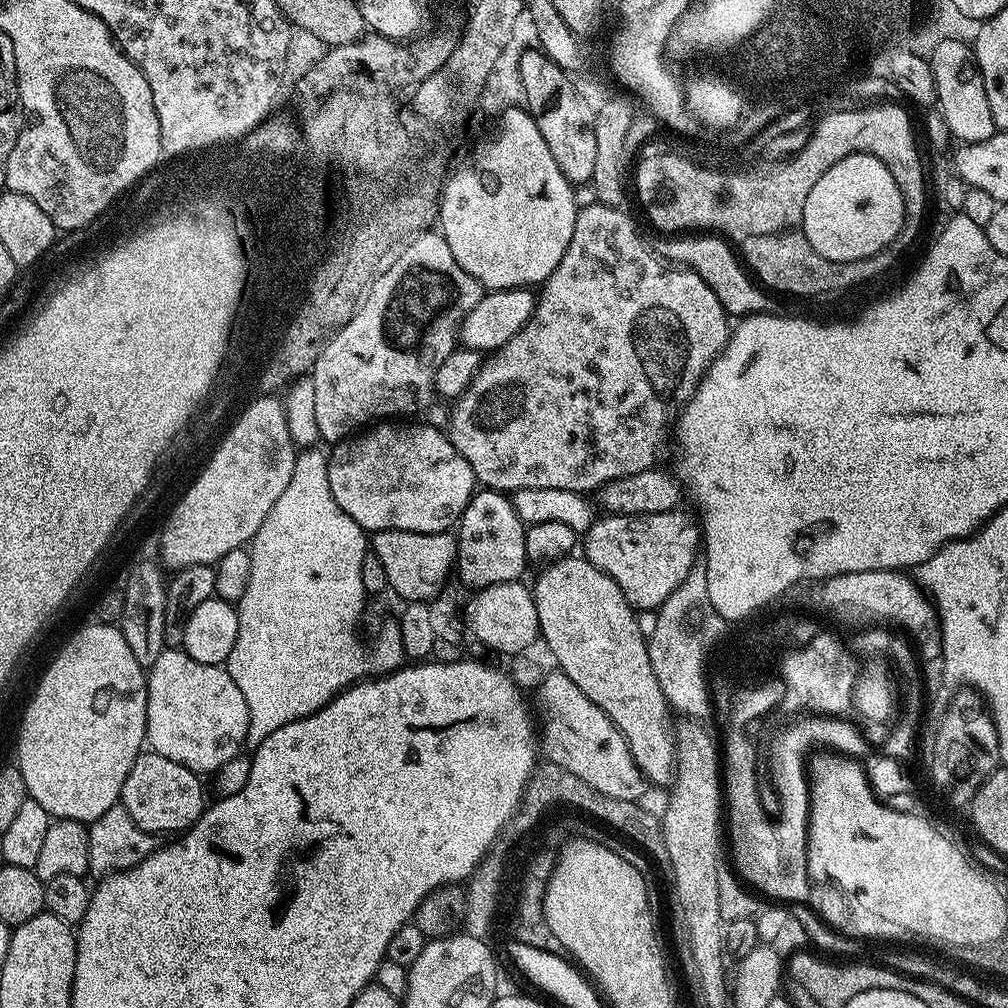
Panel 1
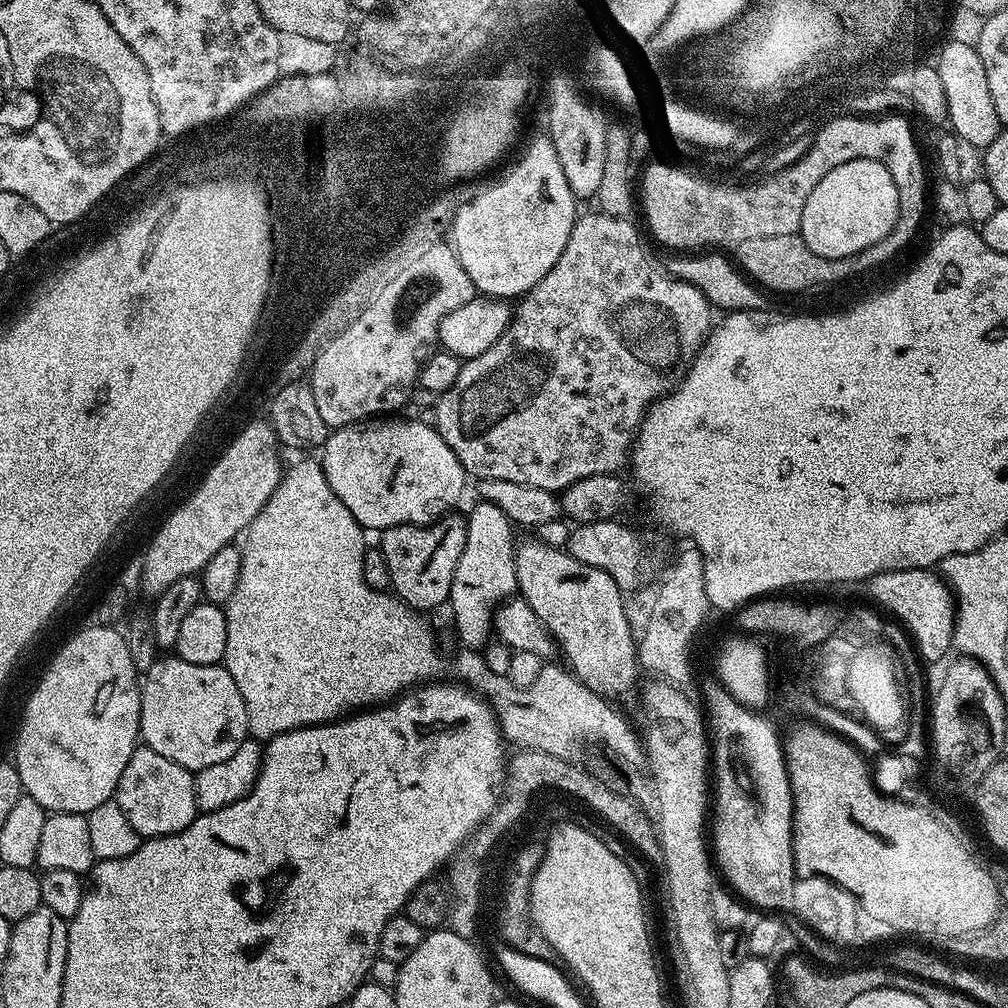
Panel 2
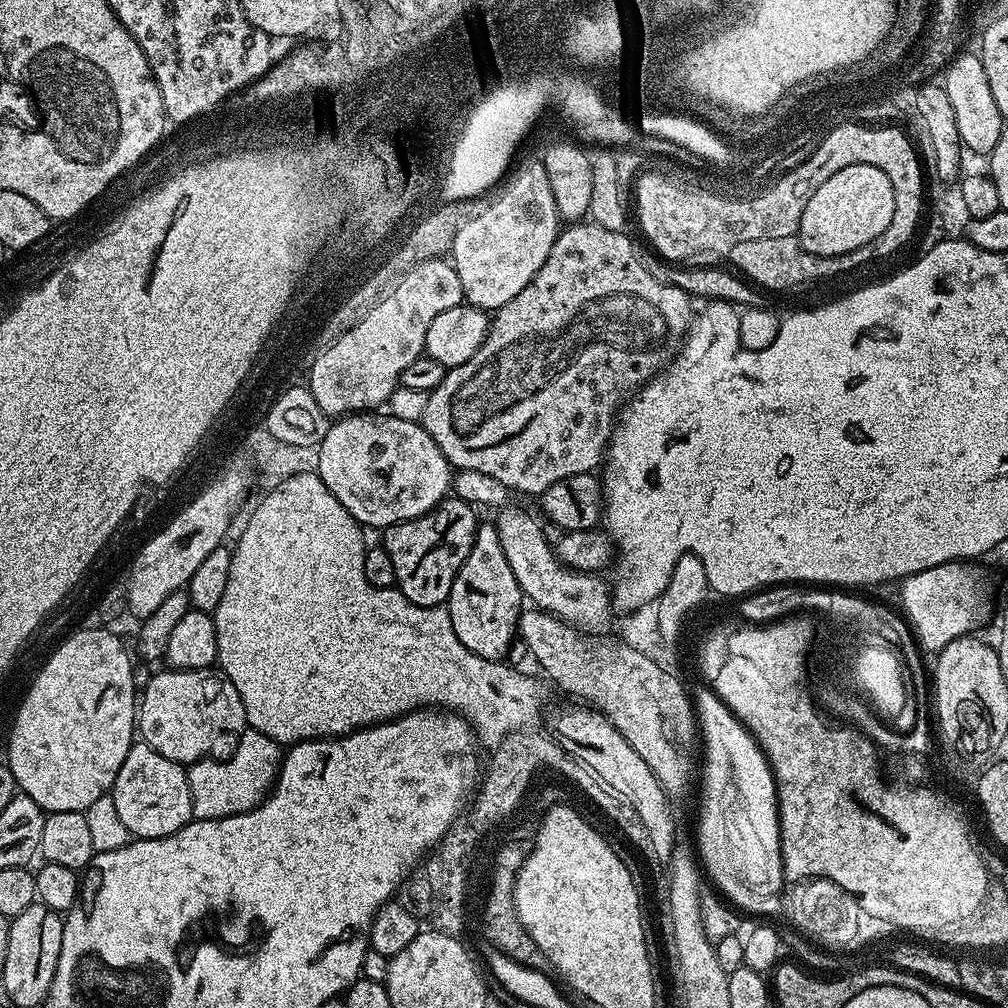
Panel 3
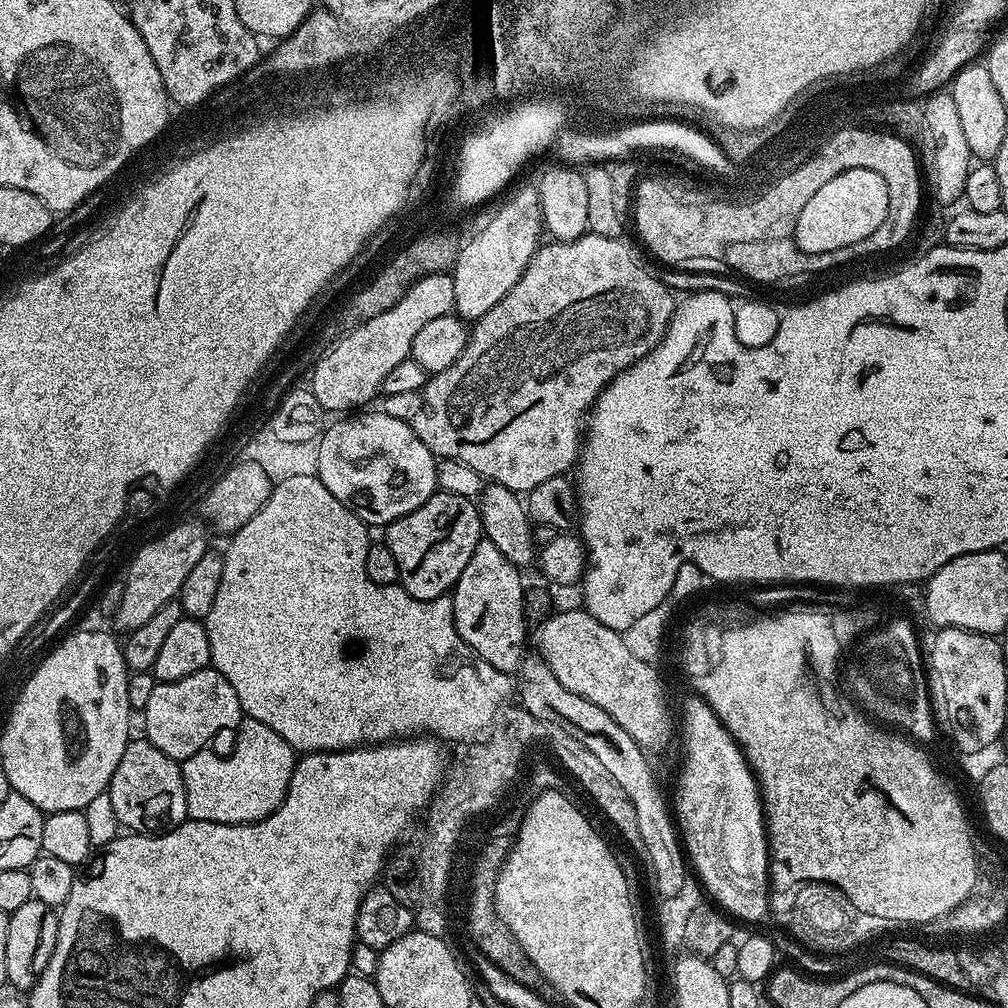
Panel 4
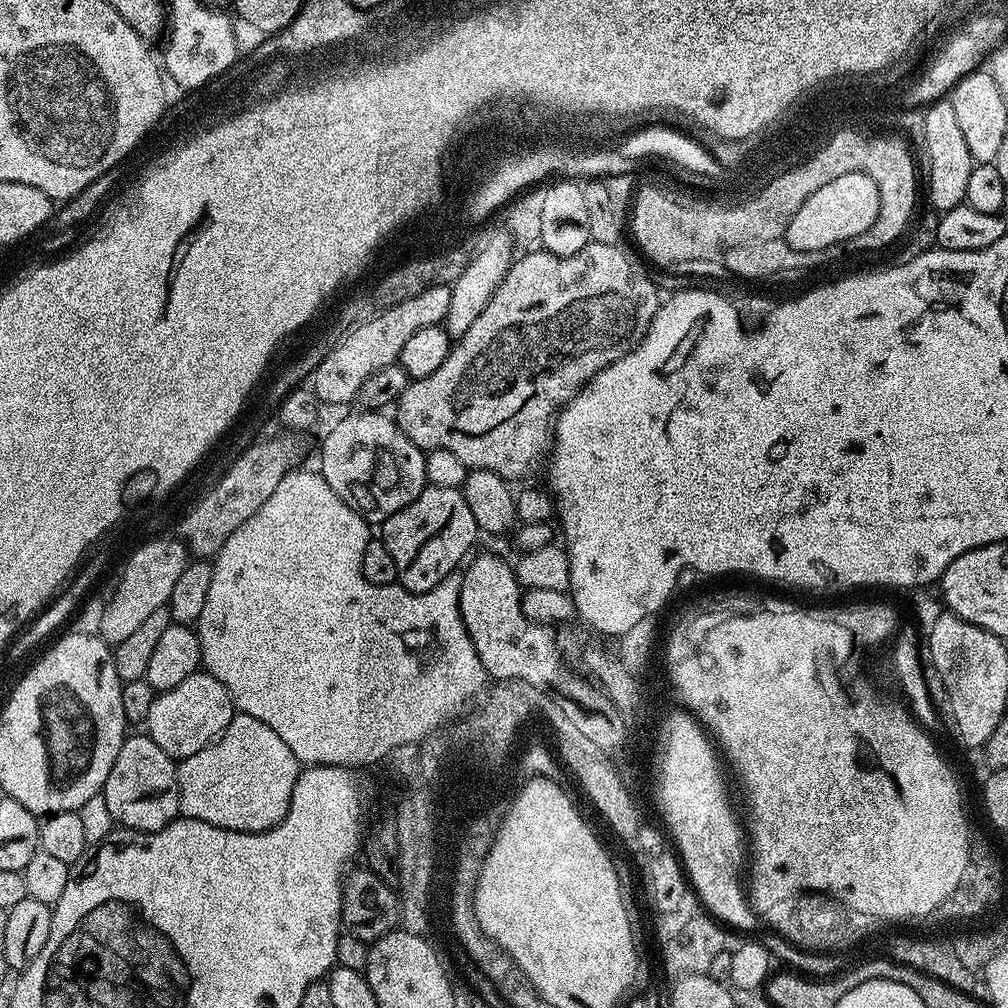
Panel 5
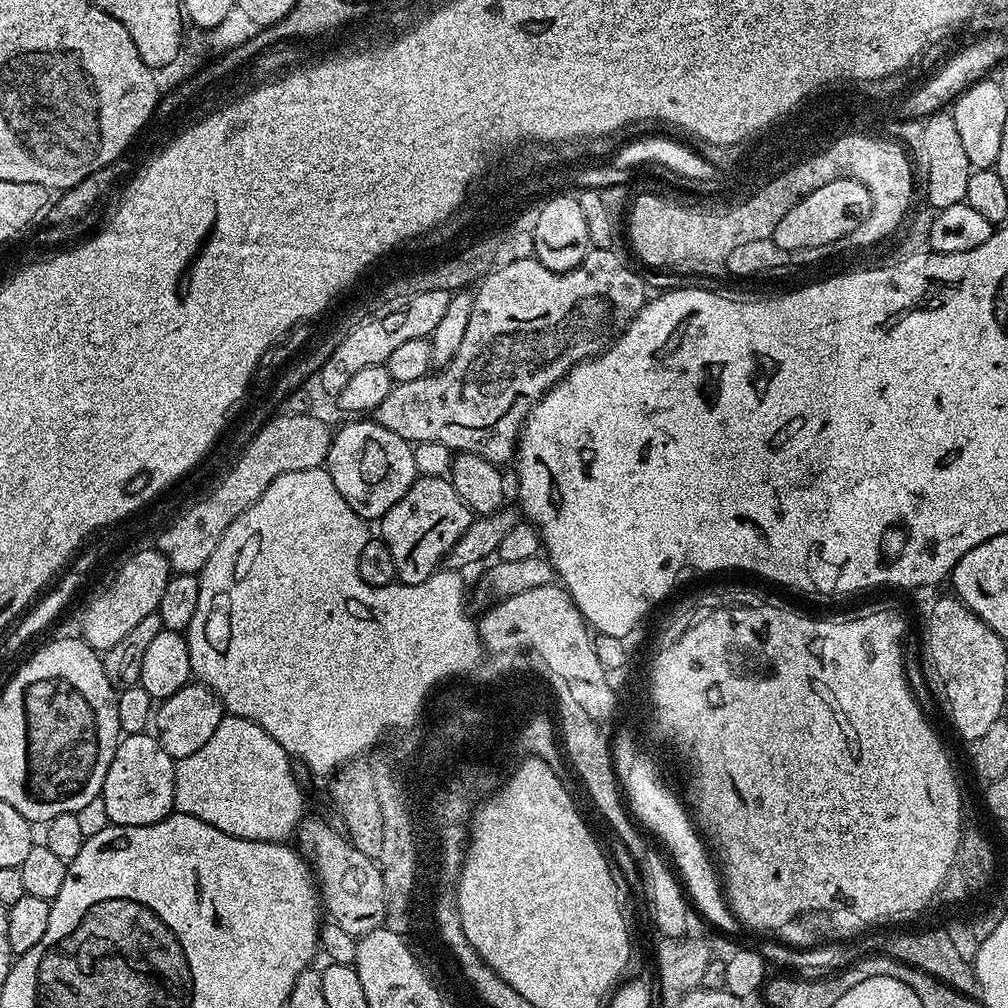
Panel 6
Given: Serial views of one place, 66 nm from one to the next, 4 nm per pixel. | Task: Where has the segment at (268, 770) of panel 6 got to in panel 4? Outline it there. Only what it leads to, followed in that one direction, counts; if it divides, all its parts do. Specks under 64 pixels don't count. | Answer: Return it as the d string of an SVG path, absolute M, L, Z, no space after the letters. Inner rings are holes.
M245 717L234 735L234 746L226 756L205 748L181 761L180 773L186 790L189 819L252 824L268 817L283 802L298 759L295 749L270 726L257 719Z

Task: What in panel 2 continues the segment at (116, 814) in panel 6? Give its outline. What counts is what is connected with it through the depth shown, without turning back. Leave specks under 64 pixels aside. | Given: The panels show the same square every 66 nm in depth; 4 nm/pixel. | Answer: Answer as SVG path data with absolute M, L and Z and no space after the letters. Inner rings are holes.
M137 746L134 754L130 754L130 762L126 762L126 770L122 770L122 778L118 778L114 799L118 802L118 806L122 806L122 814L126 814L130 826L134 826L140 837L169 836L186 830L186 826L190 826L190 822L198 815L195 780L195 775L178 762L164 758L157 751L145 746Z

